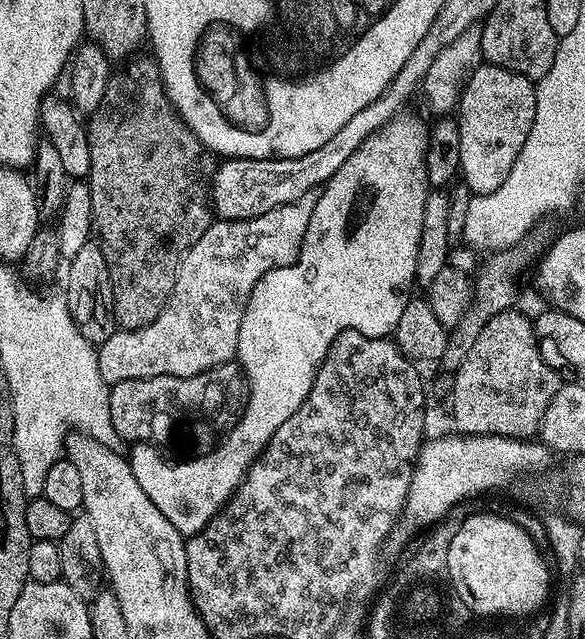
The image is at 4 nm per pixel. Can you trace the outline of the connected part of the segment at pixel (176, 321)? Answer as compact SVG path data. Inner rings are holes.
M318 189L300 195L291 205L281 205L272 211L264 211L264 215L256 215L243 221L215 220L196 239L194 246L183 253L178 262L178 274L172 295L164 307L164 311L148 327L116 331L103 345L97 346L98 366L103 382L107 386L115 385L128 379L141 377L191 377L200 375L217 365L231 364L238 356L238 340L240 339L240 319L244 319L244 311L248 307L248 299L260 283L260 279L268 271L277 269L279 265L292 265L298 259L302 249L302 240L308 231L308 219L312 219L312 211L318 202Z

